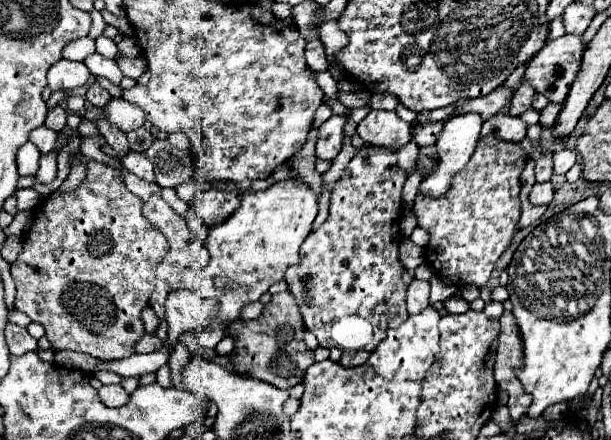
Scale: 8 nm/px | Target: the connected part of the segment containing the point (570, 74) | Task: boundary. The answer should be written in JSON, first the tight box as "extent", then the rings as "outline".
{"extent":[525,34,585,104],"outline":[[[565,34],[557,40],[549,40],[545,44],[545,48],[527,64],[525,68],[525,80],[531,80],[533,88],[547,96],[549,102],[555,102],[555,104],[563,104],[567,94],[569,94],[569,88],[571,84],[575,82],[579,70],[581,70],[581,60],[583,60],[583,52],[585,52],[585,44],[581,40],[581,36],[571,36],[571,34]]]}

